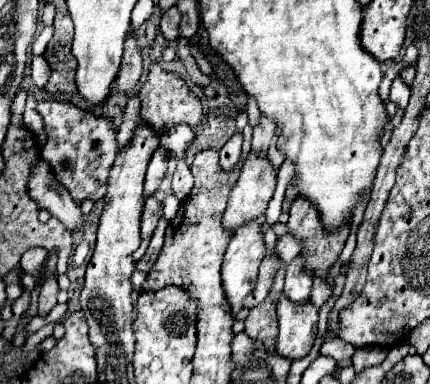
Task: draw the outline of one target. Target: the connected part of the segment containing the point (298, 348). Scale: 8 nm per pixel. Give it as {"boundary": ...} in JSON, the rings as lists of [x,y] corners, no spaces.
{"boundary":[[[281,295],[277,299],[277,317],[277,353],[293,361],[305,357],[315,343],[319,307],[311,305],[311,301],[295,303],[289,297]]]}

